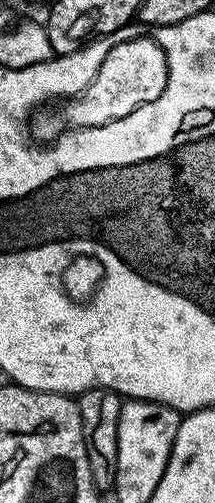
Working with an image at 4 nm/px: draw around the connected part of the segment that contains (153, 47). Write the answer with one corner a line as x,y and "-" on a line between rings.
146,37
146,39
129,39
126,43
114,42
103,65
99,65
92,72
89,84
79,95
72,96
66,102
69,104
62,109
62,116
57,111
45,111
49,109
38,110
32,116
32,138
37,141
52,141
66,128
102,127
111,121
119,121
135,109
159,98
167,85
168,76
169,66
163,49
156,39

